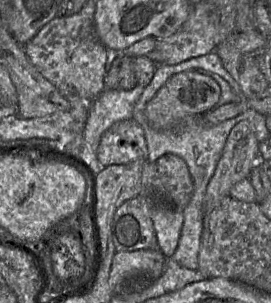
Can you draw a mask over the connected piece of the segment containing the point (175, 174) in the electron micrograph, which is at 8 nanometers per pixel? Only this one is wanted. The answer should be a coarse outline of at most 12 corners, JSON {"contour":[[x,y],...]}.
{"contour":[[166,153],[144,164],[142,194],[183,209],[193,180],[185,161]]}

